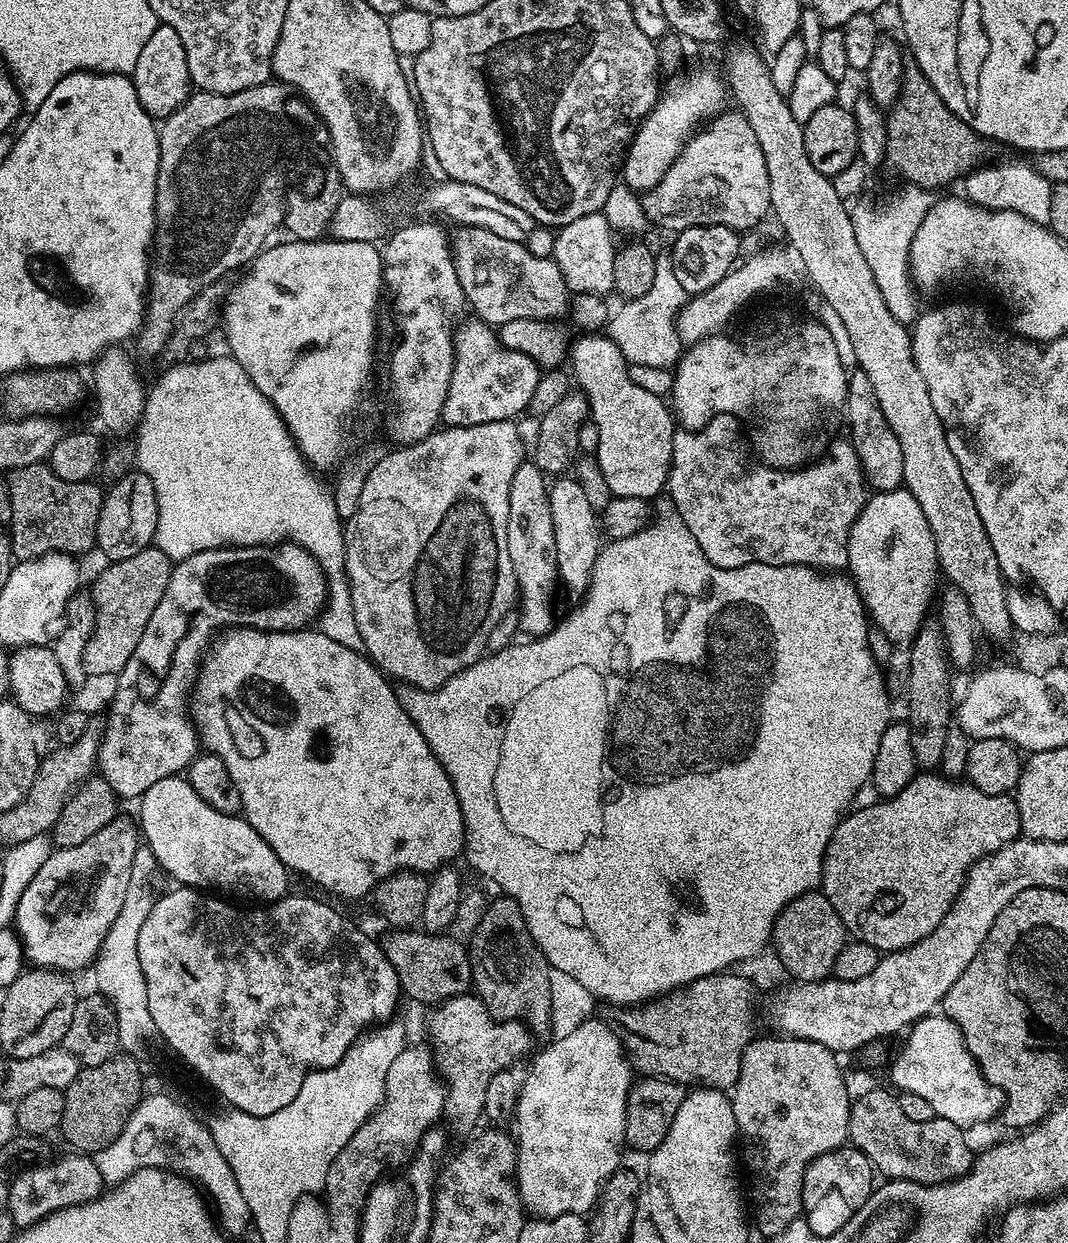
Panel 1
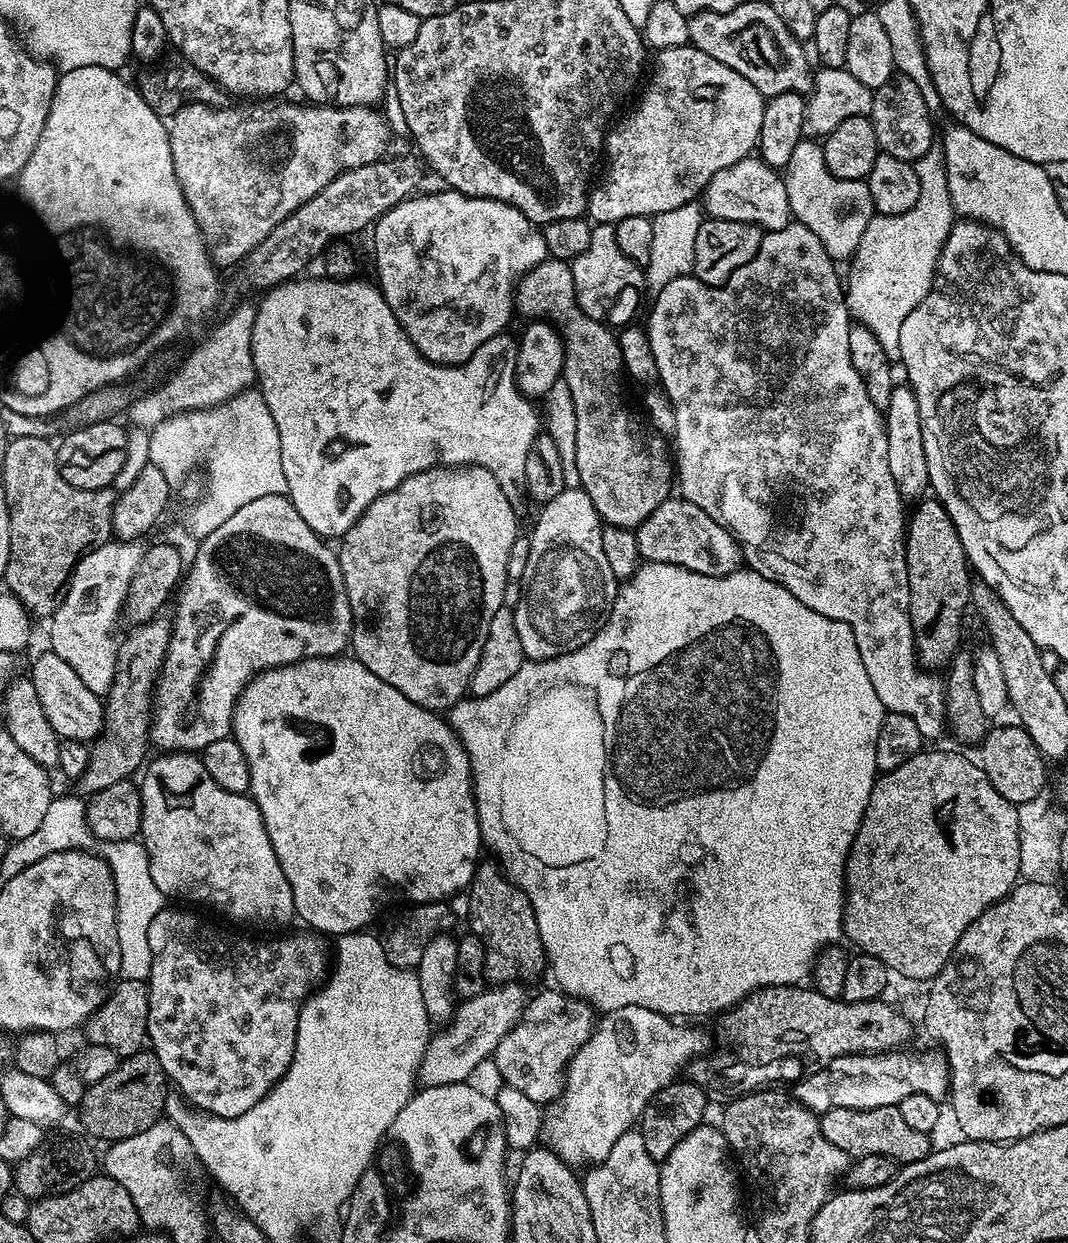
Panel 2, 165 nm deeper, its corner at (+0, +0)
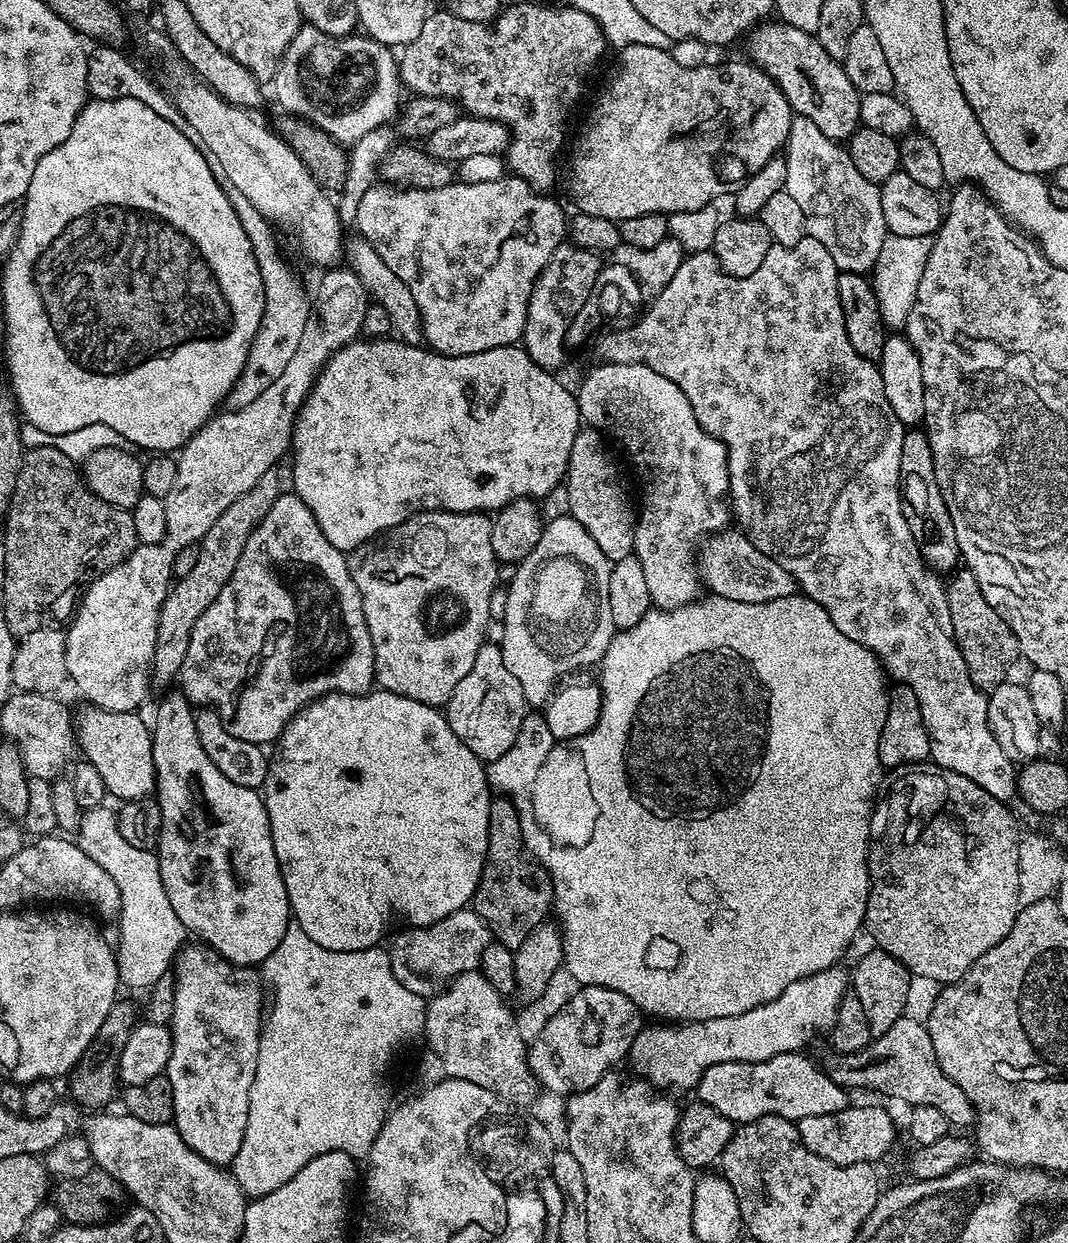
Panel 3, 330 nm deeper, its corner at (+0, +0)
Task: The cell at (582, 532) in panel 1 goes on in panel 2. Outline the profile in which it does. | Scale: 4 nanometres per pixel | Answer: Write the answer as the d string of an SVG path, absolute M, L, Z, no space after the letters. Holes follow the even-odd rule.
M564 487L562 494L558 494L558 498L550 498L550 502L546 502L539 509L539 512L540 517L536 520L536 529L532 532L532 545L528 548L528 565L524 568L524 593L521 594L520 601L514 604L518 638L522 642L522 650L525 657L532 662L537 660L556 660L560 656L570 654L574 650L578 650L582 646L589 644L600 632L600 629L603 628L605 622L607 622L618 591L618 581L614 578L614 570L610 570L610 562L602 550L602 521L598 510L594 510L594 502L590 502L590 494L586 494L581 487L576 489Z

